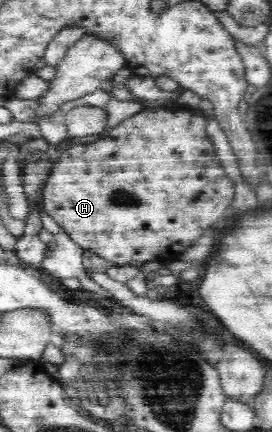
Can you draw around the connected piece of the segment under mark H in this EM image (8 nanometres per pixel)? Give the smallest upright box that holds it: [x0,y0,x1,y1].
[43,106,236,265]

